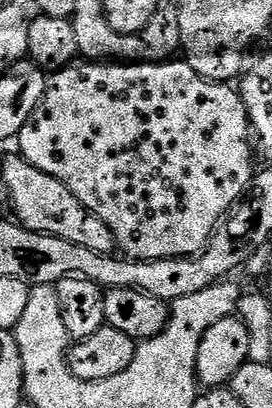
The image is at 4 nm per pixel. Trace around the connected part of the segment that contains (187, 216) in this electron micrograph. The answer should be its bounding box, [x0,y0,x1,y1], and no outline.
[16,61,256,259]

